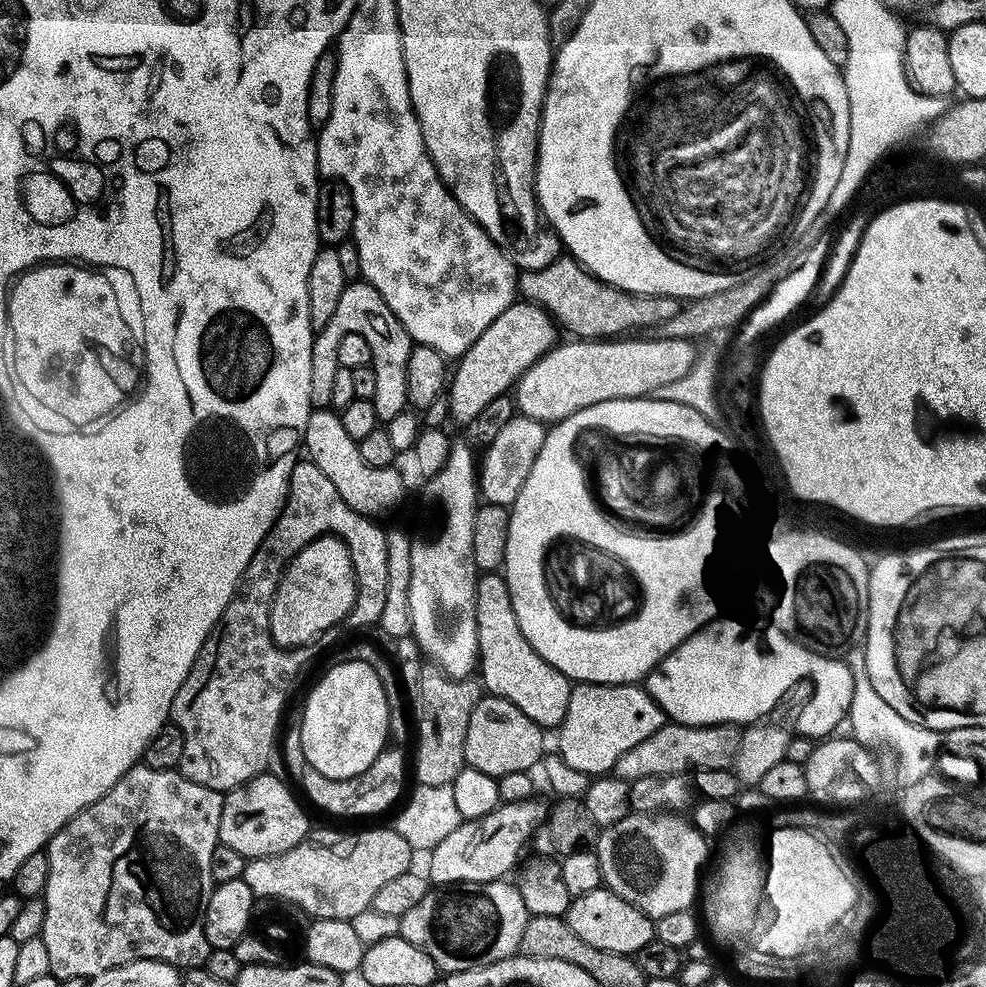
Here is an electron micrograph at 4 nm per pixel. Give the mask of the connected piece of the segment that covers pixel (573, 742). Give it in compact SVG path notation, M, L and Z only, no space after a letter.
M577 683L570 694L570 702L566 706L566 718L560 723L560 747L558 753L566 764L574 770L585 772L588 777L595 778L612 772L614 762L626 754L626 750L634 750L638 742L650 738L654 730L666 723L664 711L652 697L647 687L635 684L586 684Z

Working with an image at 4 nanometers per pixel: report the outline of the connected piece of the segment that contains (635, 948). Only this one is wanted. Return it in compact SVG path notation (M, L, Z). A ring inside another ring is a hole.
M603 886L598 890L590 890L590 894L585 896L575 897L568 908L566 919L574 934L590 942L590 946L598 946L598 950L635 954L654 938L653 917L626 902L626 898L618 898L618 894Z

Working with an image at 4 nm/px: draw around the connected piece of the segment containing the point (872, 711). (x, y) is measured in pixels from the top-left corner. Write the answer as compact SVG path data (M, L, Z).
M857 646L847 653L846 663L854 678L854 694L846 717L847 723L852 723L851 735L865 746L885 744L886 747L892 748L893 754L900 759L901 766L912 775L912 778L929 775L935 769L932 767L936 764L936 751L942 748L941 733L902 718L902 714L898 714L894 706L886 706L886 702L882 702L878 690L874 690L870 682L870 674L864 665L863 647Z

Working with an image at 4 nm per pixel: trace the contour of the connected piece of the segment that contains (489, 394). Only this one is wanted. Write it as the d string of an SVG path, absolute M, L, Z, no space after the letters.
M514 302L506 310L502 310L502 314L498 314L498 318L494 318L494 322L490 322L490 326L482 330L478 342L474 342L474 346L467 348L463 356L459 357L457 364L460 365L451 373L450 383L446 388L446 403L451 419L453 421L456 419L464 426L471 425L472 420L478 418L478 414L482 414L482 410L489 402L494 402L494 398L515 389L520 376L526 374L526 370L530 370L534 362L541 360L550 349L556 347L558 343L556 332L558 333L558 325L552 319L552 315L536 304Z

